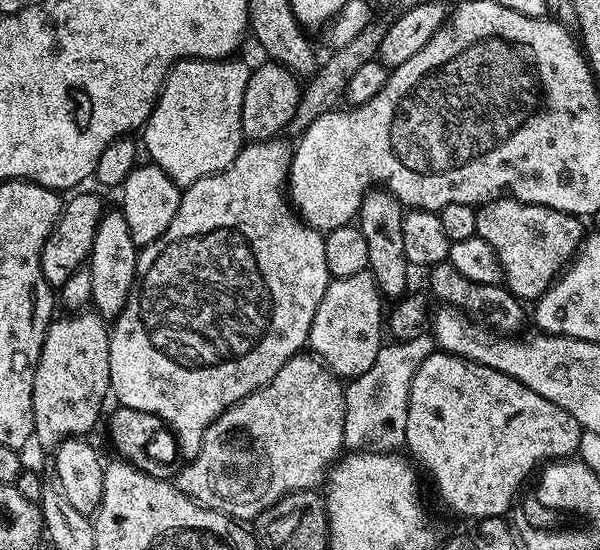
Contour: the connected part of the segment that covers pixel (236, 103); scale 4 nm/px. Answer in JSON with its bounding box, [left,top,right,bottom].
[143,57,250,189]

